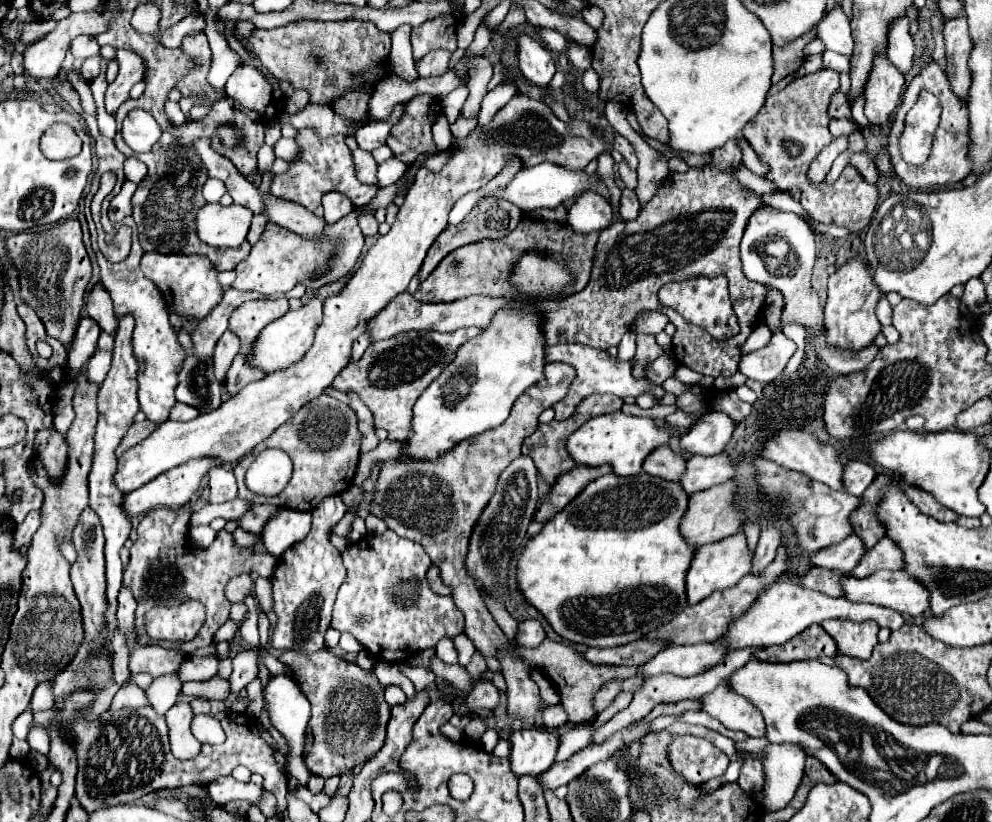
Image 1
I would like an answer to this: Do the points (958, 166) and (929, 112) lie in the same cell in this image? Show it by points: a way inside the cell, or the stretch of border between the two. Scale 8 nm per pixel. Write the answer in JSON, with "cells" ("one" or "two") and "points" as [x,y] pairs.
{"cells":"two","points":[[930,155],[934,134],[941,122],[939,100],[930,93]]}

